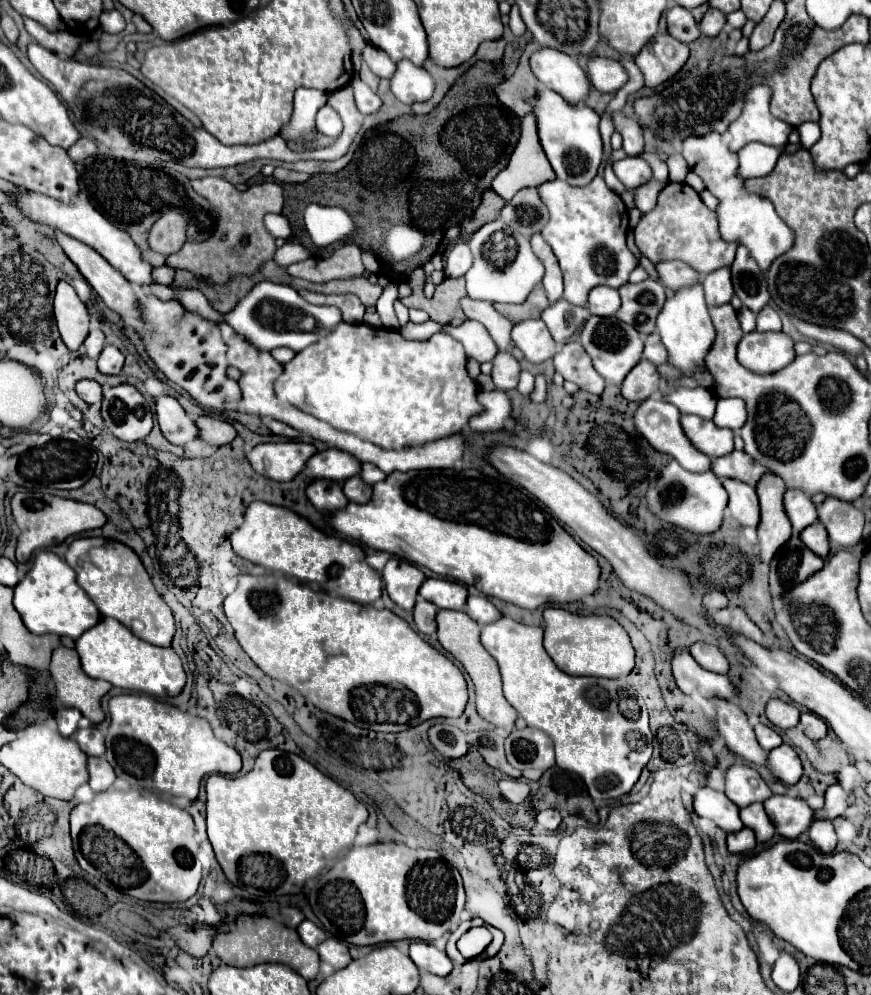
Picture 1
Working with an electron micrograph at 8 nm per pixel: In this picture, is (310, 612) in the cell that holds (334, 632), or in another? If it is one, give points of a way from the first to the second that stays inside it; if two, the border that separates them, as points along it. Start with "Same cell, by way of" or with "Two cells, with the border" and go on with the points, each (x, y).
Same cell, by way of (308, 630)

